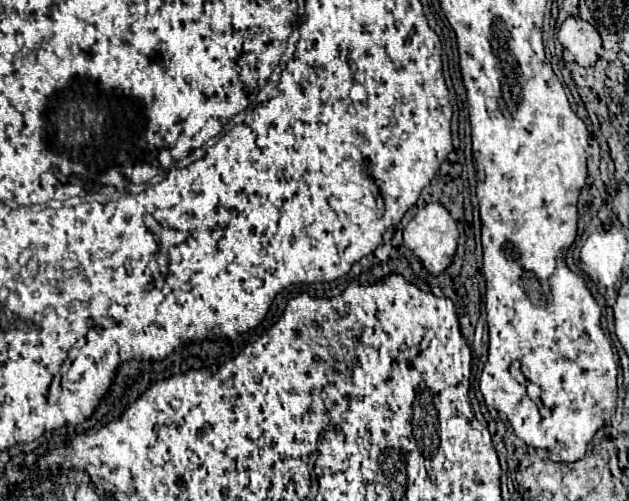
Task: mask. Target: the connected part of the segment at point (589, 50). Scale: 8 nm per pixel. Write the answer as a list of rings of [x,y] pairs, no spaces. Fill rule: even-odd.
[[[570,16],[562,22],[558,32],[560,44],[572,52],[580,66],[592,66],[598,60],[598,50],[602,48],[602,40],[598,30],[578,16]]]

